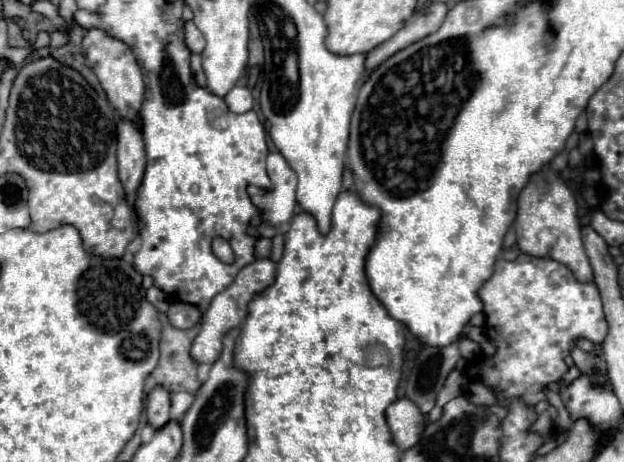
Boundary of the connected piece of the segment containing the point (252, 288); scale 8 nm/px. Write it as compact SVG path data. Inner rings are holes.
M260 258L260 260L254 260L252 264L244 266L238 276L234 278L232 286L224 292L220 292L210 308L206 310L204 318L202 318L202 326L200 326L200 334L196 336L196 342L192 344L192 358L196 358L196 362L214 362L218 356L220 356L220 350L222 350L222 338L224 334L230 330L230 328L236 328L244 322L244 318L248 316L248 304L250 300L256 296L256 294L262 294L272 282L274 282L274 276L276 276L276 264L270 260L270 258Z

